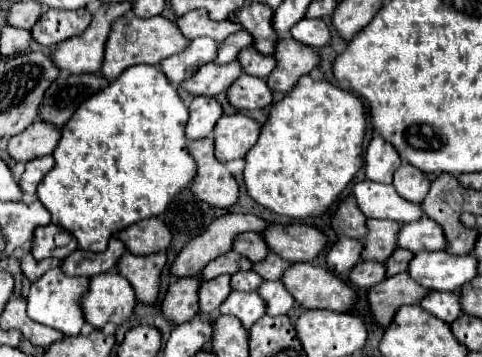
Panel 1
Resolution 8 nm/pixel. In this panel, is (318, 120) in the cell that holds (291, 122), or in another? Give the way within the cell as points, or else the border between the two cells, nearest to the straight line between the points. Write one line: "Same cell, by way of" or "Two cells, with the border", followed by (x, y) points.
Same cell, by way of (304, 127)

